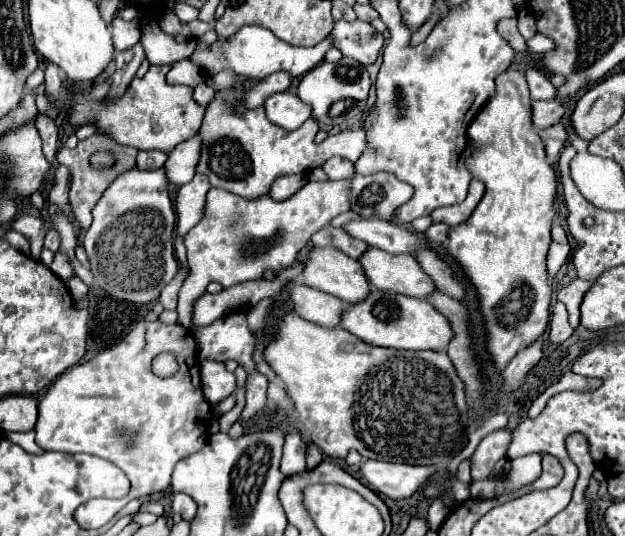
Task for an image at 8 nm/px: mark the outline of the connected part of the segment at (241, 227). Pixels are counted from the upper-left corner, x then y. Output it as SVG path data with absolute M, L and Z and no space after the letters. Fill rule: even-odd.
M350 180L308 182L292 198L288 198L284 202L276 202L270 196L262 196L254 202L248 202L244 198L238 198L232 192L226 192L220 188L210 188L208 198L206 198L204 218L184 236L186 250L188 250L190 276L186 278L186 282L180 290L180 300L178 300L178 310L176 310L178 312L178 324L186 324L186 308L190 308L200 294L204 294L204 290L210 282L220 282L224 288L230 288L234 284L262 278L264 270L268 270L268 268L278 274L280 270L292 266L296 260L296 254L308 244L310 236L316 230L326 226L334 216L350 210L348 190L350 190Z

